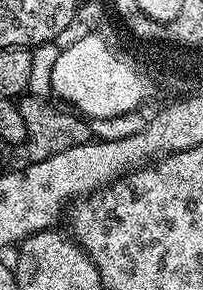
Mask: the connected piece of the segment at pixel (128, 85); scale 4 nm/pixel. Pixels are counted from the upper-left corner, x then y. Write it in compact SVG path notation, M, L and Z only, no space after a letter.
M97 33L82 34L82 39L74 41L70 47L61 47L57 52L57 60L51 69L51 91L55 96L62 99L62 104L76 109L82 116L89 119L113 118L136 111L141 107L140 103L149 95L149 87L145 84L145 79L129 63L124 63Z

